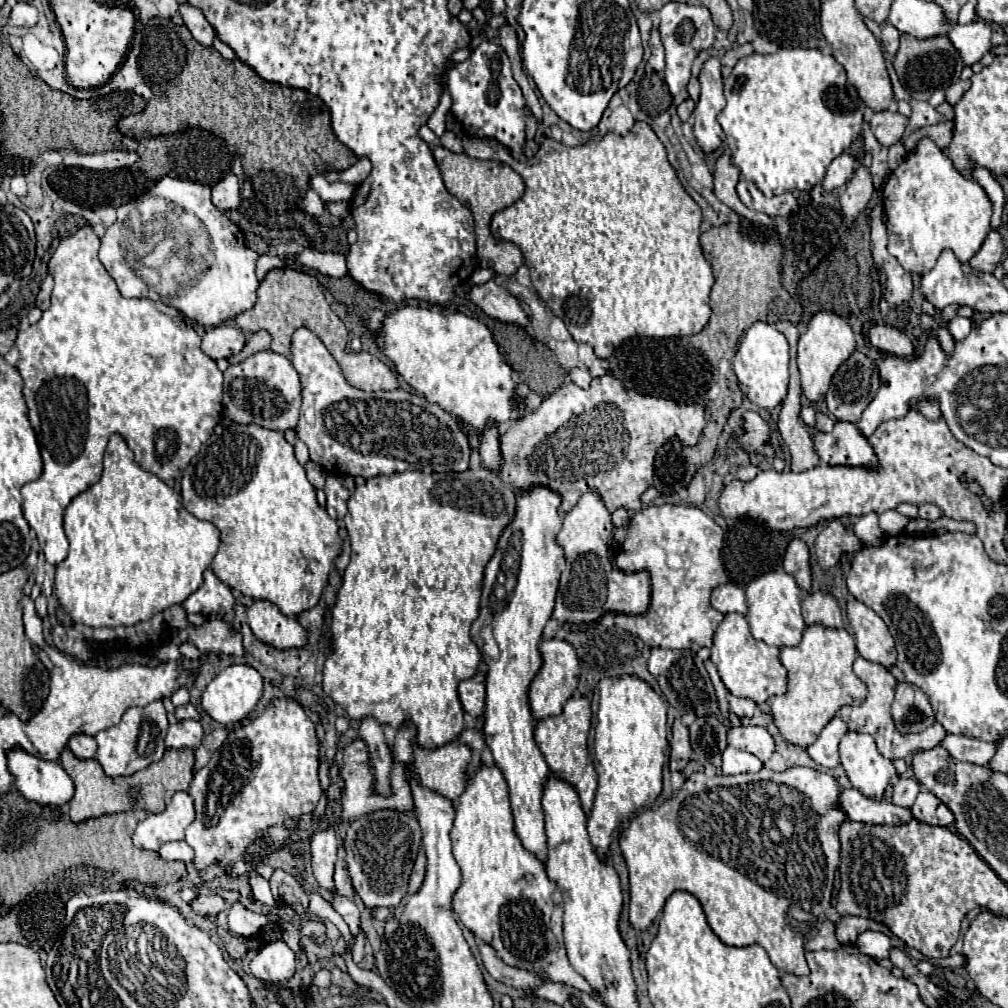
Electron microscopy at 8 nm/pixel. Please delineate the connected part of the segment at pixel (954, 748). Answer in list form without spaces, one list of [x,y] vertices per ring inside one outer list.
[[[946,735],[942,741],[942,747],[946,747],[946,751],[958,759],[958,761],[968,761],[974,765],[982,765],[986,767],[992,757],[996,755],[996,745],[994,743],[986,743],[974,737],[964,737],[964,735]]]

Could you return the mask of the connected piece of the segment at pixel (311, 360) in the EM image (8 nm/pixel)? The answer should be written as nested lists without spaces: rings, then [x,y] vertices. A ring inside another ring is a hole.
[[[298,327],[292,335],[290,345],[290,361],[294,369],[300,375],[302,385],[302,407],[300,407],[300,421],[296,425],[296,435],[302,439],[310,449],[310,459],[322,465],[328,473],[338,475],[352,475],[352,477],[364,477],[370,479],[374,475],[392,475],[400,471],[422,471],[422,473],[434,473],[434,471],[466,471],[468,459],[470,459],[470,445],[462,429],[458,429],[458,421],[446,413],[440,405],[430,403],[416,393],[408,391],[390,391],[390,393],[366,393],[362,389],[354,389],[348,385],[348,381],[342,375],[342,369],[338,367],[336,359],[330,355],[330,351],[324,347],[324,343],[306,327]],[[358,403],[366,403],[366,409],[370,413],[370,421],[362,421],[362,415],[358,411]]]

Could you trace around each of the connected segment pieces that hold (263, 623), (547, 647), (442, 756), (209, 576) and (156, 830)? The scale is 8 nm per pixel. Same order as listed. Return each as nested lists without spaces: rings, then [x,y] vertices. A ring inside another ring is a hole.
[[[254,601],[246,613],[252,633],[274,649],[300,649],[308,641],[308,631],[270,601]]]
[[[544,639],[540,643],[540,653],[544,659],[542,669],[536,673],[532,685],[530,685],[530,709],[536,719],[544,719],[550,715],[560,715],[564,703],[572,697],[572,693],[578,687],[580,677],[580,661],[574,651],[574,647],[564,639]]]
[[[448,743],[432,751],[414,747],[414,757],[414,769],[420,783],[456,803],[466,785],[464,771],[470,761],[470,749],[460,743]]]
[[[210,569],[204,571],[204,583],[182,603],[188,613],[200,613],[206,617],[222,617],[234,607],[234,597],[228,585],[224,585]]]
[[[174,793],[162,813],[148,815],[134,831],[134,845],[158,851],[168,841],[182,841],[186,827],[194,821],[194,803],[188,793]]]

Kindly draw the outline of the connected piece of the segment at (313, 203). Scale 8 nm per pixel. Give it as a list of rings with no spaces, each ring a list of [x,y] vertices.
[[[308,189],[308,193],[306,193],[302,205],[304,205],[304,211],[308,211],[308,213],[314,215],[314,217],[320,217],[320,215],[326,211],[326,207],[324,207],[320,195],[318,195],[314,189]]]

